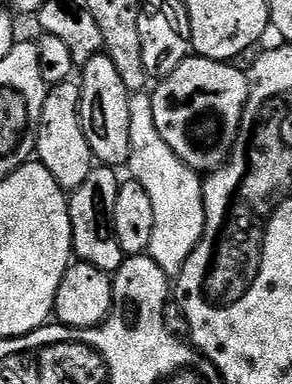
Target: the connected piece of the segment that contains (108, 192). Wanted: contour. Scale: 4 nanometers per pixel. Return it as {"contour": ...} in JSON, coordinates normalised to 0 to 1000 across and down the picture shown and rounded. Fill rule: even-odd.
{"contour":[[[380,432],[315,435],[305,464],[277,474],[277,484],[250,492],[236,510],[236,568],[243,570],[243,641],[253,664],[281,685],[332,693],[332,703],[390,714],[421,688],[428,659],[414,651],[414,630],[401,630],[401,599],[387,589],[387,544],[401,539],[401,505],[414,477],[411,461],[394,461],[397,440]]]}

